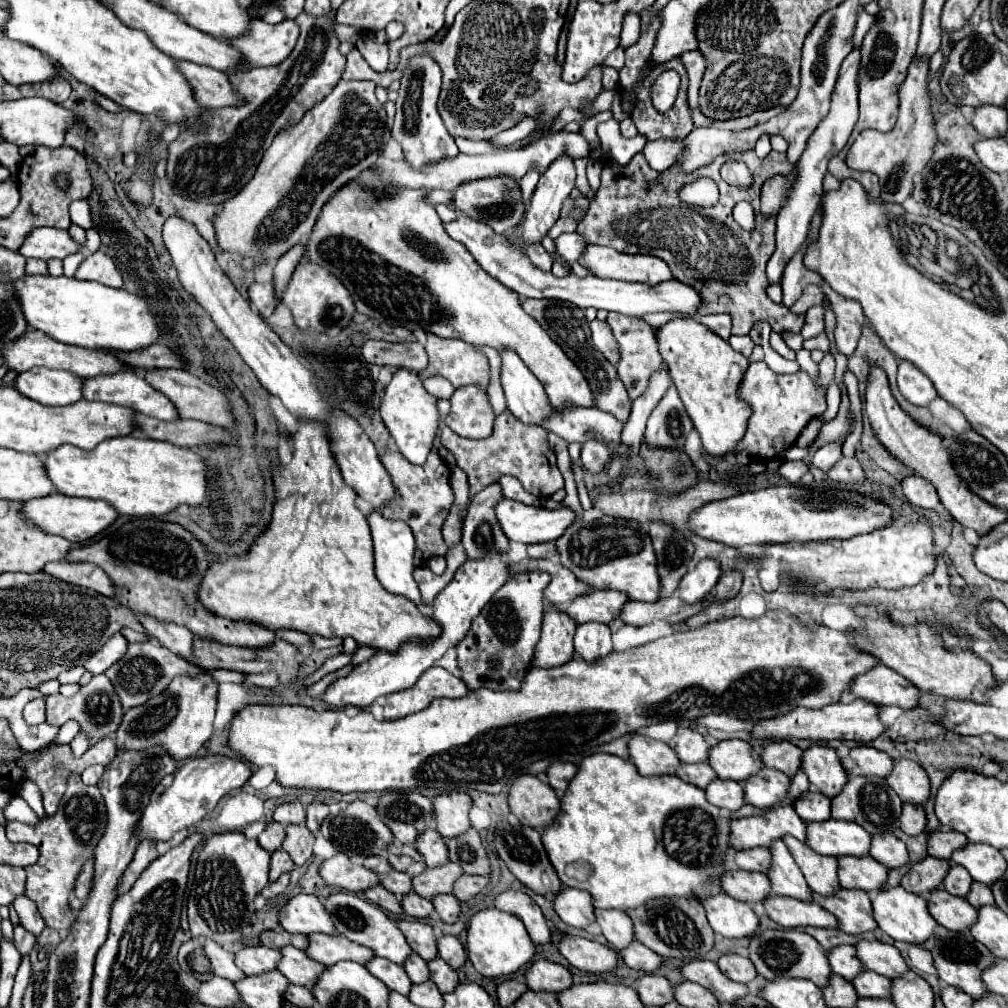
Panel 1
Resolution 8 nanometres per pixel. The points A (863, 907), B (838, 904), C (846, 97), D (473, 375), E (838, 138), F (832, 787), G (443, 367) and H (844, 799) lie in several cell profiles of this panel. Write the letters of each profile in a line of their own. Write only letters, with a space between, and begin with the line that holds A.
A B
C E
D G
F
H

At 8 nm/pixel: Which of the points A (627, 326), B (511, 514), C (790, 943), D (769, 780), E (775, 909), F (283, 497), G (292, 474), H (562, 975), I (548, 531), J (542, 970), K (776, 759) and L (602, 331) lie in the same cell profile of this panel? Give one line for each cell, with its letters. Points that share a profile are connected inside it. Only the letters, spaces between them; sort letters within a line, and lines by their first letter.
A
B I
C
D
E
F G
H J
K
L

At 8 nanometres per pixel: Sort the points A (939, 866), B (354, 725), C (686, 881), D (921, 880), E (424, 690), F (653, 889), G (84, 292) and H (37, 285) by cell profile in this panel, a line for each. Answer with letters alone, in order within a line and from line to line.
A D
B
C F
E
G H

